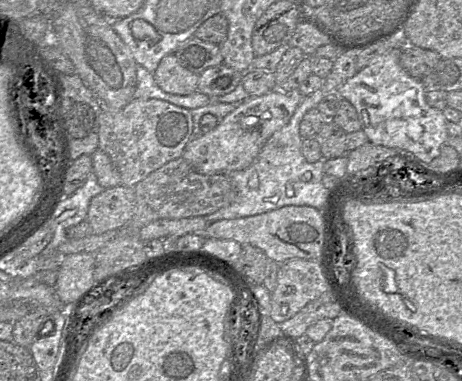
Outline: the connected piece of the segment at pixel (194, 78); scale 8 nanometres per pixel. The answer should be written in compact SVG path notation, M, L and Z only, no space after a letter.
M174 54L165 56L153 75L166 93L189 95L197 91L198 75L181 66Z

